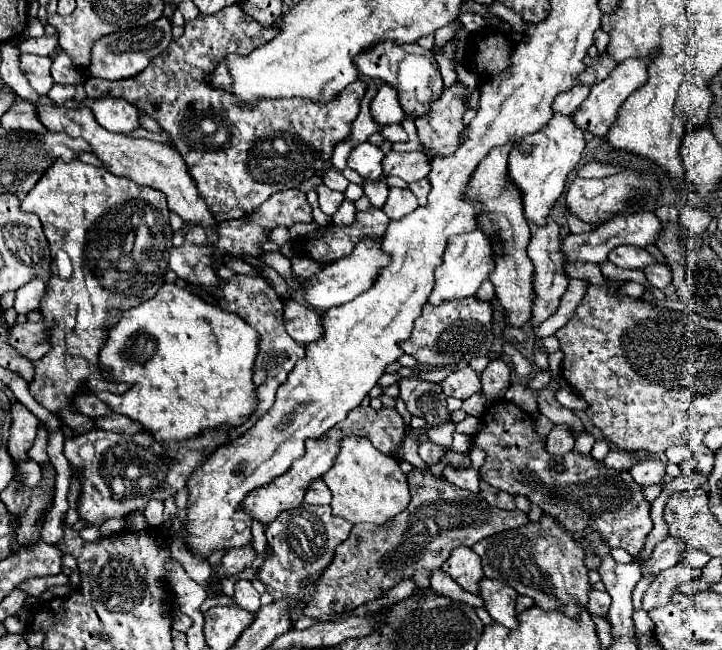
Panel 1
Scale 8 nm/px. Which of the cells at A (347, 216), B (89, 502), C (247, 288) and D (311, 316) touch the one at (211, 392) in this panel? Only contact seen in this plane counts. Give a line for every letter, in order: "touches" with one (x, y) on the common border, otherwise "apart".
A: apart
B: touches (170, 440)
C: touches (254, 358)
D: apart

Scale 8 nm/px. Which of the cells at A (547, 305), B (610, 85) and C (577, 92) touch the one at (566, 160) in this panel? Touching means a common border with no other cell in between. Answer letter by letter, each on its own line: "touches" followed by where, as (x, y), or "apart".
A: touches (538, 223)
B: touches (576, 124)
C: touches (562, 113)

